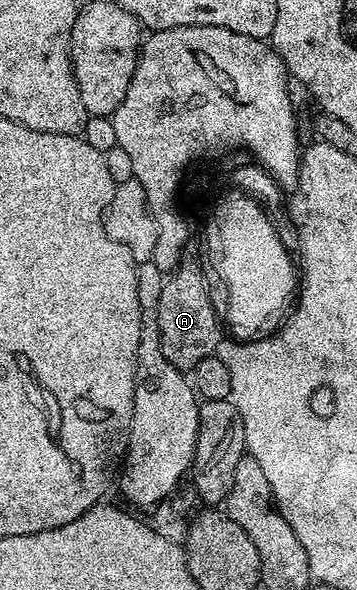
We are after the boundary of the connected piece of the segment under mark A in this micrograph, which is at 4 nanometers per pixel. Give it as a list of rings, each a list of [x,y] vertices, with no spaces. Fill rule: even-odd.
[[[183,260],[163,281],[166,282],[158,293],[158,301],[156,300],[162,350],[168,363],[183,371],[193,371],[200,359],[215,356],[218,352],[218,343],[224,337],[224,329],[222,333],[218,326],[220,313],[219,310],[218,313],[214,310],[214,301],[210,298],[206,277],[196,262]]]

